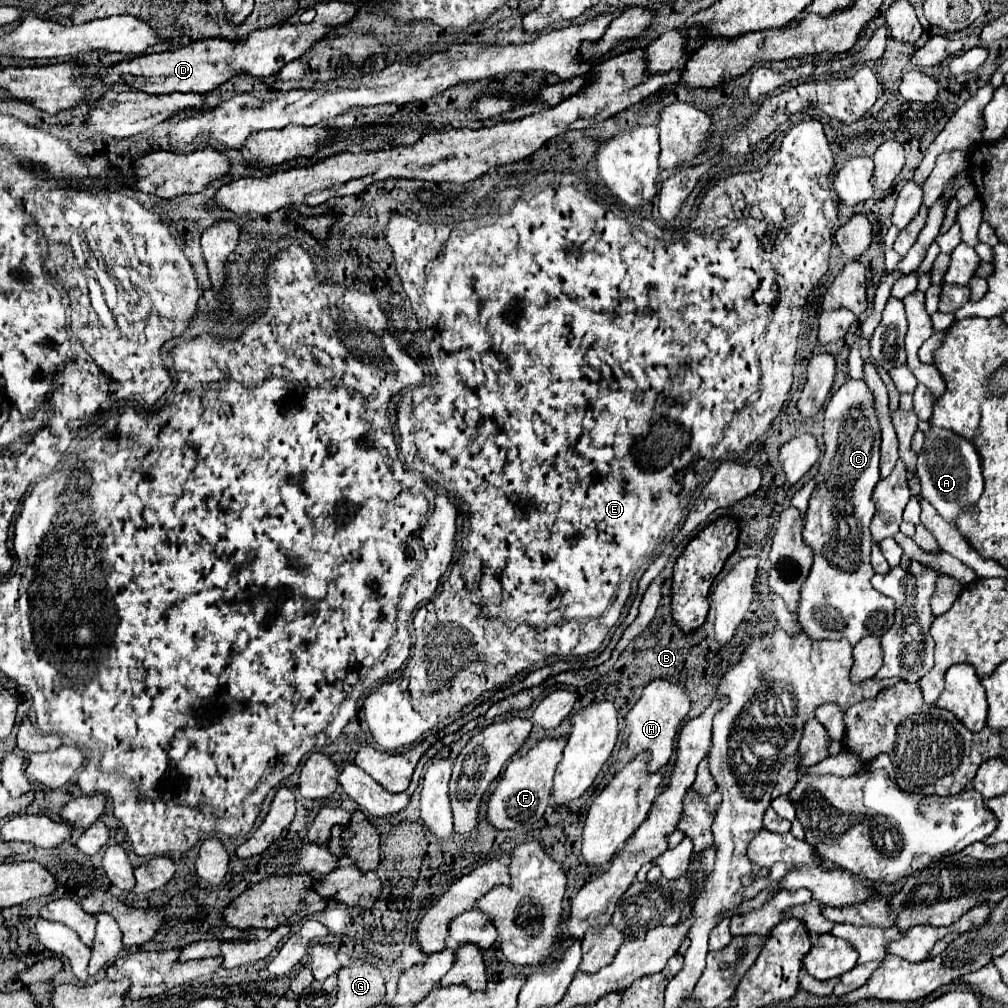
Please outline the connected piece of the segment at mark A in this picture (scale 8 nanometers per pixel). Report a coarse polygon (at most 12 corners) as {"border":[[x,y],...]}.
{"border":[[919,423],[921,497],[955,521],[983,493],[971,439]]}

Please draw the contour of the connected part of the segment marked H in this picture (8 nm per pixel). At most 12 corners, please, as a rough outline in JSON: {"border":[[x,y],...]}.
{"border":[[651,681],[625,715],[631,759],[659,771],[673,753],[689,697]]}

